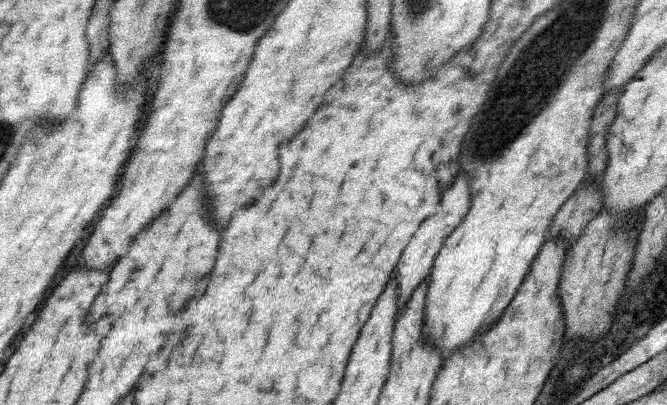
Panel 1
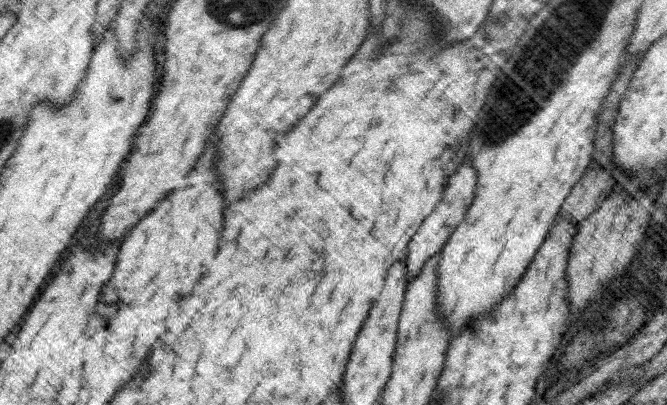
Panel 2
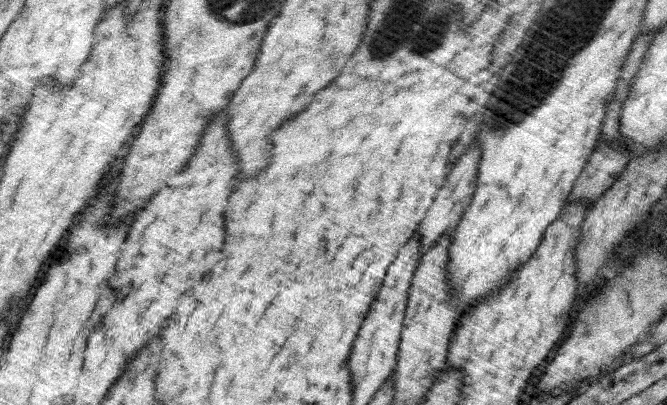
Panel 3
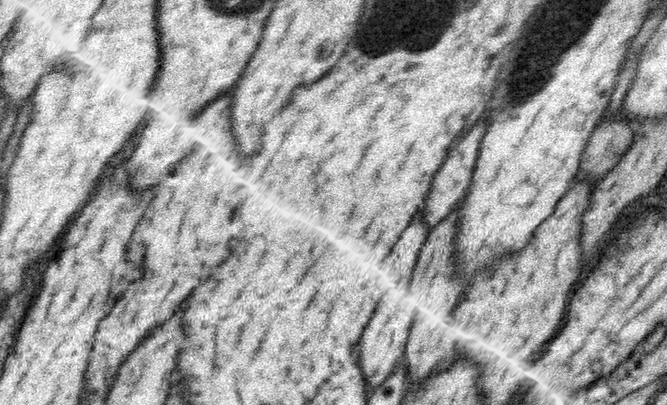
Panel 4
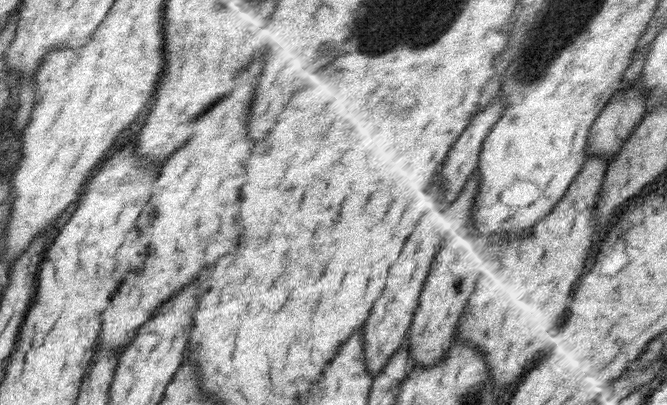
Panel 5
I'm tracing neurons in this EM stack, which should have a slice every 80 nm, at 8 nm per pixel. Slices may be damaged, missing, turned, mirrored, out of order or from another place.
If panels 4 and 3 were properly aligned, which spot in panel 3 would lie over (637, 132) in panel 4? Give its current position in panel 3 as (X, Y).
(642, 135)

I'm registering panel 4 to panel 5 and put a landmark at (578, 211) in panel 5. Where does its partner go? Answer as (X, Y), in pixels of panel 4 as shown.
(576, 211)

